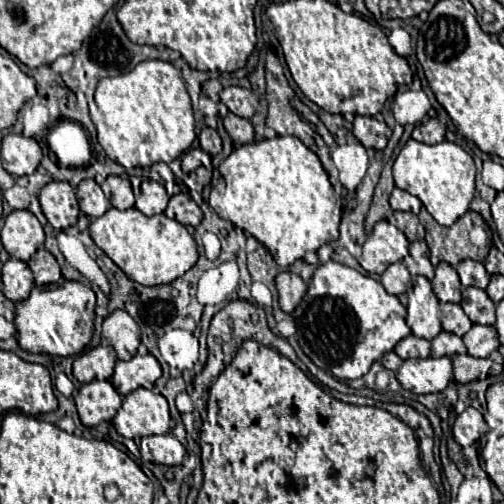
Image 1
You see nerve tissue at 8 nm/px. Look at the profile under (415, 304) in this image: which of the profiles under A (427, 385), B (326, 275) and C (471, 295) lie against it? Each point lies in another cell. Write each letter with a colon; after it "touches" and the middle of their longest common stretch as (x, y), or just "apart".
A: apart
B: touches (405, 320)
C: apart

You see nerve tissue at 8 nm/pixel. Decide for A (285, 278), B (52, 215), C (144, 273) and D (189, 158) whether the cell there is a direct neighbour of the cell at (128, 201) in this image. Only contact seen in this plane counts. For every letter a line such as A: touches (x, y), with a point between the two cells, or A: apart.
A: apart
B: apart
C: touches (122, 209)
D: apart

